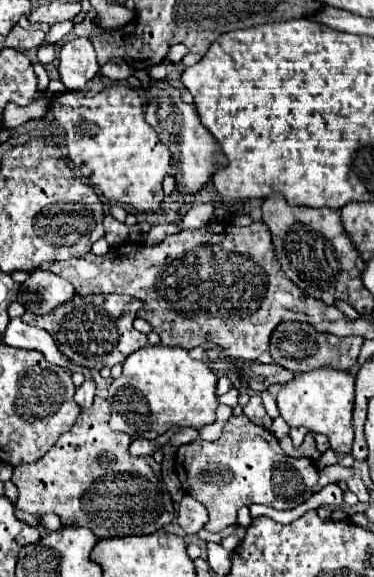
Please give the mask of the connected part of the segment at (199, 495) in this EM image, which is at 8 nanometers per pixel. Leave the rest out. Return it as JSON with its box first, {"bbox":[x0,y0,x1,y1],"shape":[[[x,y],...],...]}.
{"bbox":[174,415,318,533],"shape":[[[232,415],[226,421],[220,439],[216,439],[216,441],[204,441],[202,437],[198,437],[192,443],[180,445],[174,461],[176,461],[174,469],[182,483],[182,489],[206,507],[210,521],[204,525],[204,529],[210,533],[220,533],[226,527],[234,525],[236,513],[242,505],[262,503],[262,505],[282,509],[282,511],[294,509],[296,505],[300,505],[312,497],[312,487],[318,483],[318,469],[312,459],[292,459],[292,457],[284,455],[284,451],[278,445],[278,439],[268,429],[254,425],[246,415],[240,415],[240,417]]]}

